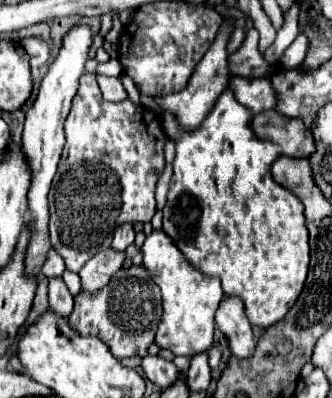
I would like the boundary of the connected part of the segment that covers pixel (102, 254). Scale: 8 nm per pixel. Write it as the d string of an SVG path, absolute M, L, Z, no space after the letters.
M99 251L95 257L91 257L83 269L81 275L81 287L87 291L97 291L105 287L111 281L111 275L123 265L125 251Z

